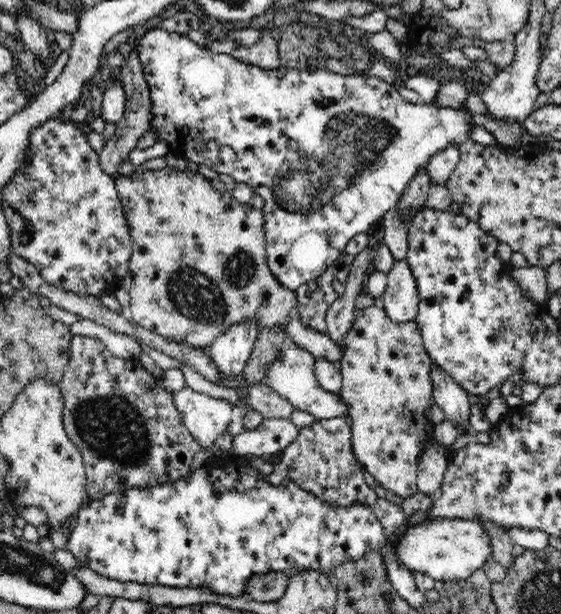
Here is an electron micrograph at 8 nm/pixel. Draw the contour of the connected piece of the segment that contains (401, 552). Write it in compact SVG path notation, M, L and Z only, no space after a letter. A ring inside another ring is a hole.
M411 520L405 531L393 541L397 562L408 571L429 575L435 581L466 579L483 567L491 556L490 534L474 520L434 520L417 524Z

